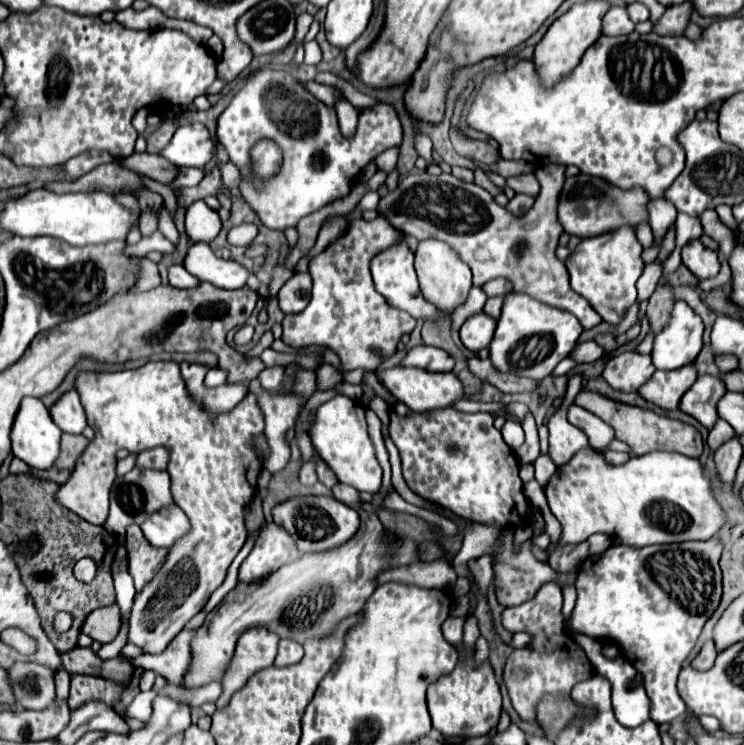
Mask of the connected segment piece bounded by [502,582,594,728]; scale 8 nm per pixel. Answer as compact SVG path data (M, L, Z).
M556 582L544 584L532 600L520 606L504 608L502 626L508 632L528 632L532 636L532 642L526 648L514 650L508 656L504 666L504 684L520 720L542 728L542 724L536 718L536 706L540 698L544 698L546 694L568 696L576 682L588 680L588 676L592 676L594 672L590 660L584 656L584 650L580 650L576 640L572 640L572 636L564 626L560 586Z

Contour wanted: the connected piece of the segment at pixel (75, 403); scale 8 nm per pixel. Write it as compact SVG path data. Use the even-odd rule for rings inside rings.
M68 390L56 400L50 406L50 416L62 432L82 434L82 430L86 428L86 412L80 404L80 396L76 390Z

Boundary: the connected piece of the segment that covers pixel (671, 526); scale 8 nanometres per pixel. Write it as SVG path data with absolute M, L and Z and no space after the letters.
M582 448L568 460L568 464L558 466L554 476L544 488L548 506L552 514L562 524L562 542L578 544L588 536L602 532L618 538L628 546L650 546L650 544L674 544L684 540L708 540L724 524L722 508L714 500L710 490L710 480L704 476L702 466L696 458L672 454L672 452L650 452L644 456L634 456L622 466L612 466L592 448Z

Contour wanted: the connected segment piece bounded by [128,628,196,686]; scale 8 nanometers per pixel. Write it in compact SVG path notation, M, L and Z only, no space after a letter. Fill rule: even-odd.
M196 628L190 630L182 630L172 644L158 656L134 656L128 658L128 662L134 664L134 668L142 668L142 670L152 670L154 674L166 678L170 684L174 686L182 686L184 684L184 676L186 670L190 666L192 660L192 650L190 650L190 642L192 642L192 632L196 632Z

